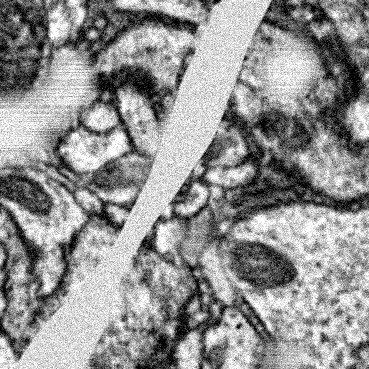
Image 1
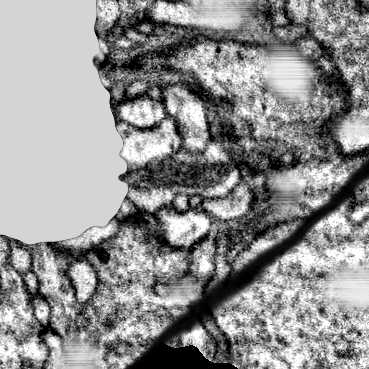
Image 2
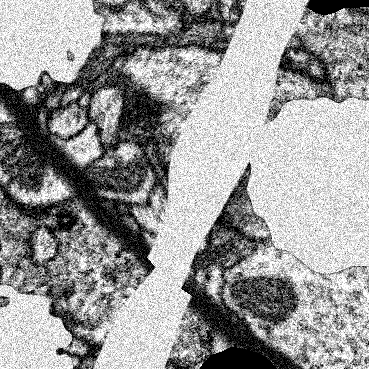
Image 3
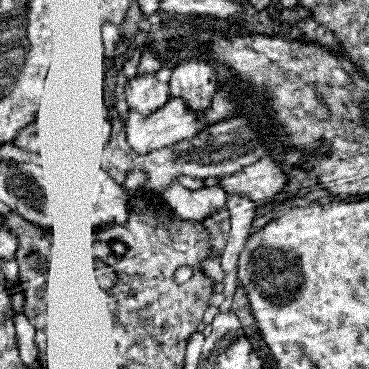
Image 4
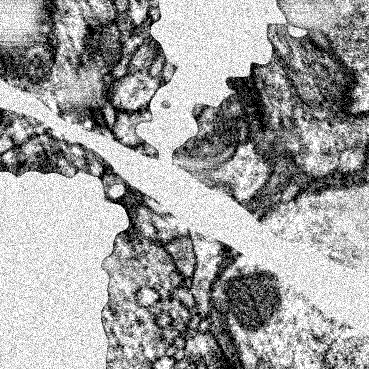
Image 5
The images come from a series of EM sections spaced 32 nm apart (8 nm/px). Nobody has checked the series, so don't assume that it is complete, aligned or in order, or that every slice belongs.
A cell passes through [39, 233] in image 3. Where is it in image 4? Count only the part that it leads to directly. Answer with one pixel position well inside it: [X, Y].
[104, 274]

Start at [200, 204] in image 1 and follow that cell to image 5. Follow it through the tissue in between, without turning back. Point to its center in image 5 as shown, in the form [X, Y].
[161, 230]

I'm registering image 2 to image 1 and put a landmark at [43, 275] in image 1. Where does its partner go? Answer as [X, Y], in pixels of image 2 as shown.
[76, 281]

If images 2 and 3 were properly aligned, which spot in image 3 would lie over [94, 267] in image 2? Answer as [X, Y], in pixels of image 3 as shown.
[55, 231]

